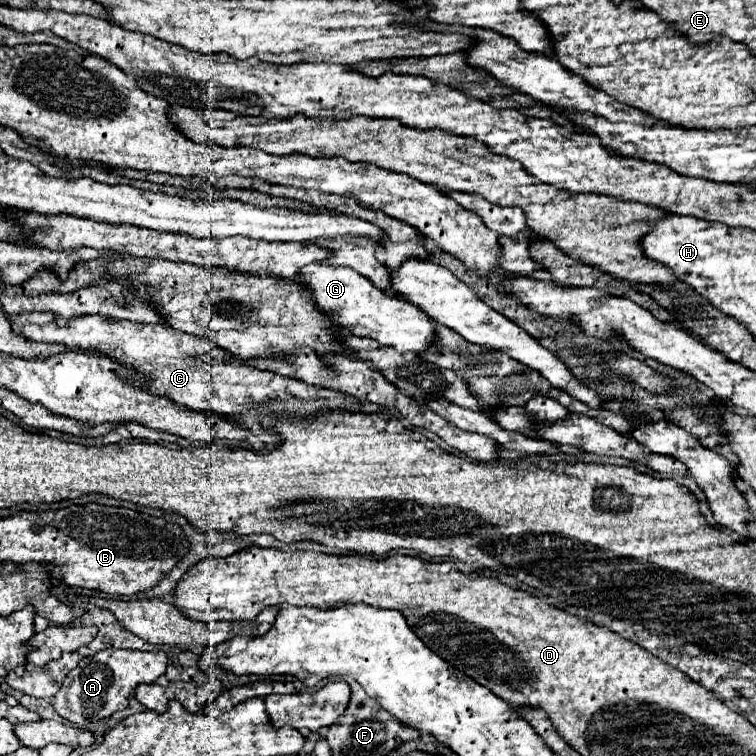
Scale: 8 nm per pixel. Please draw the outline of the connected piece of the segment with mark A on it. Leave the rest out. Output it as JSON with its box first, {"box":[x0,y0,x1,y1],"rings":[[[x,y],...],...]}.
{"box":[53,648,165,726],"rings":[[[105,648],[95,656],[83,658],[63,680],[61,690],[53,698],[53,710],[65,720],[85,726],[89,722],[103,720],[119,710],[127,708],[129,694],[143,682],[155,682],[165,674],[165,652],[141,652],[141,650],[115,650]]]}

